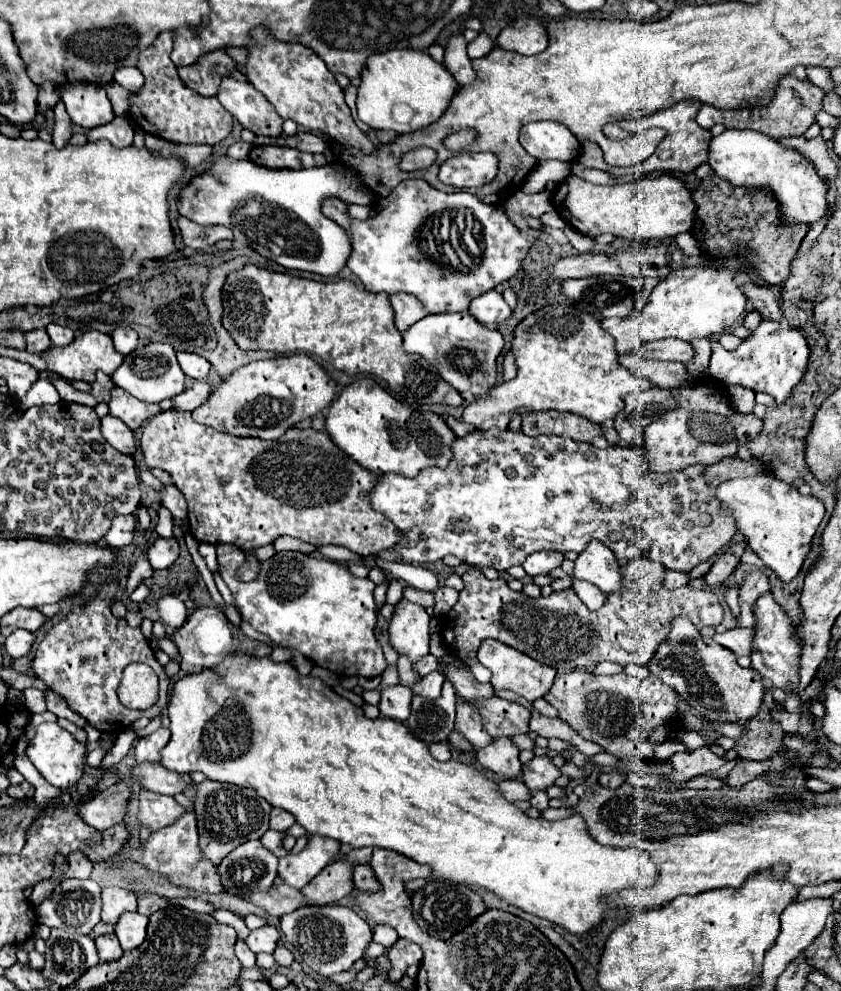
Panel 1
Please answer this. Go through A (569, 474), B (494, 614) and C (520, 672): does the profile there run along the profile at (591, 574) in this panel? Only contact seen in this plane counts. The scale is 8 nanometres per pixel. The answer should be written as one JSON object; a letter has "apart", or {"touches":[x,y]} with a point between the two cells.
{"A":{"touches":[602,543]},"B":{"touches":[620,582]},"C":"apart"}

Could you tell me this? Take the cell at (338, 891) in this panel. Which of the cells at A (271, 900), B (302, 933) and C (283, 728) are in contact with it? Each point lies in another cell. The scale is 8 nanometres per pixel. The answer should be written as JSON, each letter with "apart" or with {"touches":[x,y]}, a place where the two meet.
{"A":{"touches":[303,896]},"B":{"touches":[323,905]},"C":{"touches":[361,847]}}

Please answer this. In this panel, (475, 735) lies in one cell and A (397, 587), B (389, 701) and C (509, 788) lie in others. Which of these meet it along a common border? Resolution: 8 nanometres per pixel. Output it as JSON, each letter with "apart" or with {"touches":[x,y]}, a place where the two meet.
{"A":"apart","B":"apart","C":"apart"}

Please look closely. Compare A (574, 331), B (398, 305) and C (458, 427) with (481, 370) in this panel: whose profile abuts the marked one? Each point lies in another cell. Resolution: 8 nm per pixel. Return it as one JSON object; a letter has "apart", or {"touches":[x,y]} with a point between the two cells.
{"A":{"touches":[487,393]},"B":{"touches":[414,323]},"C":"apart"}

